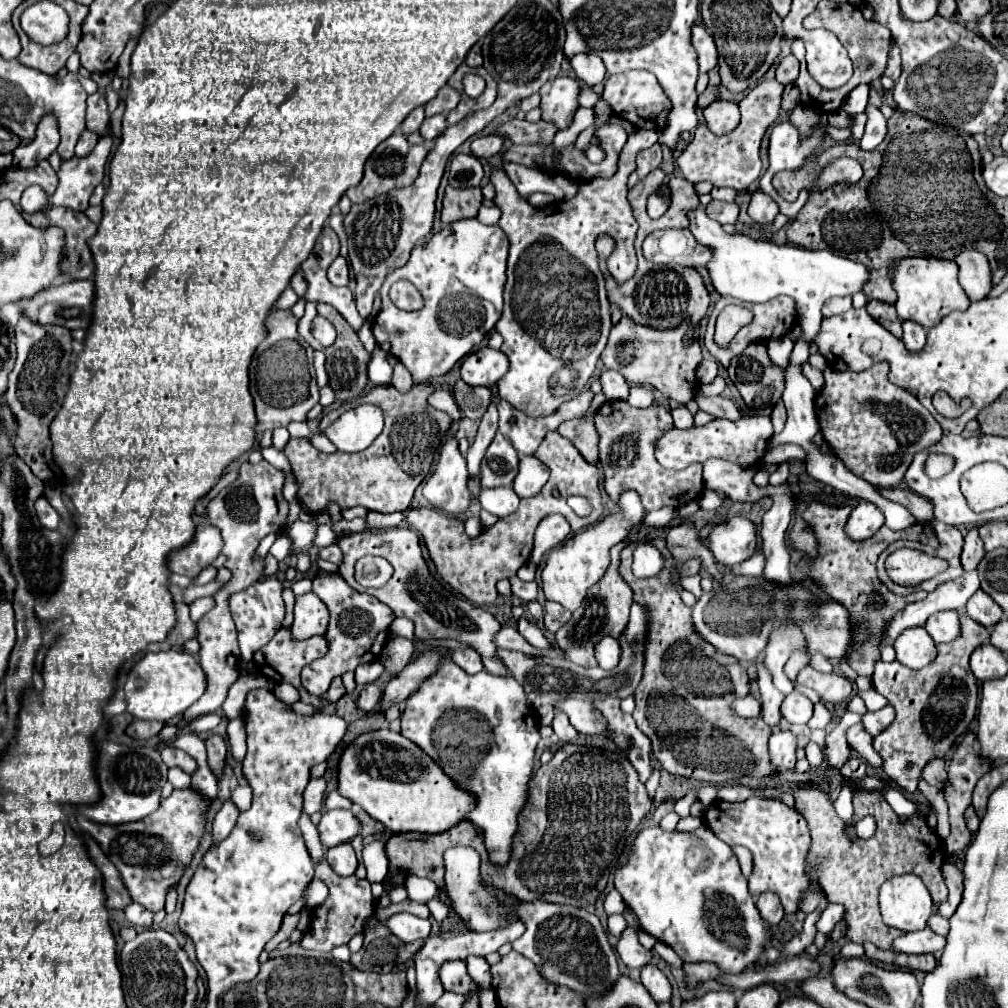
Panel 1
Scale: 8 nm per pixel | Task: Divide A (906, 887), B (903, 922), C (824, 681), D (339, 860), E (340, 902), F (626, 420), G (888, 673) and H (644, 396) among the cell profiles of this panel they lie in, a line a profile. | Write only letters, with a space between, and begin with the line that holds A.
A B
C
D
E
F
G
H

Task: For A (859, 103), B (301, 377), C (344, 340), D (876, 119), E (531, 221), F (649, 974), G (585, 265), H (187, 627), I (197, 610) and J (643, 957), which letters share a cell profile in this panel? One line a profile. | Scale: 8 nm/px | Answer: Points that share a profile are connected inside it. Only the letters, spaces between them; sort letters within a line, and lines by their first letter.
A
B
C
D
E G
F
H
I
J

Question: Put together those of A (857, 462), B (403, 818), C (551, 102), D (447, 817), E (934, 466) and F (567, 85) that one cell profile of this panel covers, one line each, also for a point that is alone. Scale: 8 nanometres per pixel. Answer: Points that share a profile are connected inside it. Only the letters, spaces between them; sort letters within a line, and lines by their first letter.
A
B D
C F
E

